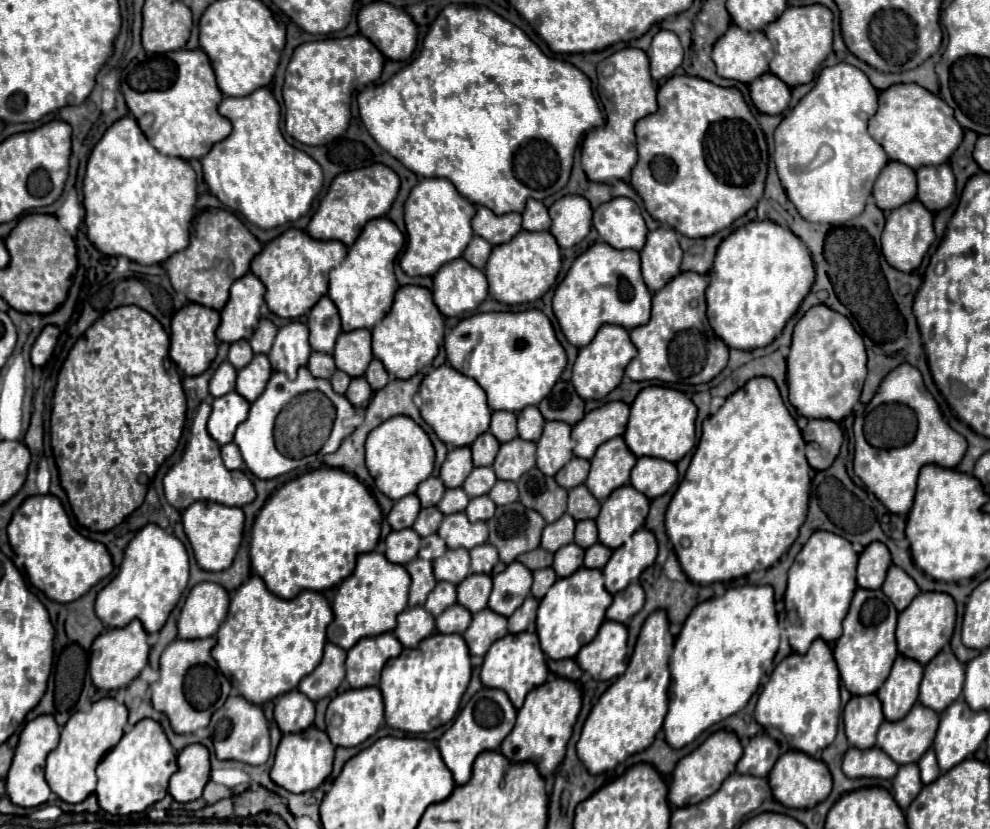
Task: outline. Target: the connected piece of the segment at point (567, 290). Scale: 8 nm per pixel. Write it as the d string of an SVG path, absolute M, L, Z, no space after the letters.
M596 242L578 256L566 278L554 292L554 314L566 340L584 348L604 324L616 324L626 330L644 326L650 320L652 292L640 278L640 254L636 250L616 250L604 242Z

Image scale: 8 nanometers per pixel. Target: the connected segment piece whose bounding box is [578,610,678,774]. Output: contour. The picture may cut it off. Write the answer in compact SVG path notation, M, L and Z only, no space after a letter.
M656 610L648 616L626 674L600 696L588 720L584 722L582 736L578 740L578 756L590 774L602 774L616 768L616 764L624 762L628 756L646 750L656 738L666 740L664 718L668 714L672 696L670 662L676 638L678 635L672 636L668 630L668 618L664 610Z

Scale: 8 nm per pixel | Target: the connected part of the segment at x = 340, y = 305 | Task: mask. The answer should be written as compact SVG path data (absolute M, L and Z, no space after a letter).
M376 218L364 226L360 238L348 248L346 260L330 272L328 298L332 298L334 306L338 308L344 332L356 328L370 330L376 326L376 322L380 322L380 318L384 318L384 314L388 314L398 290L395 262L404 243L405 237L394 222L388 218Z

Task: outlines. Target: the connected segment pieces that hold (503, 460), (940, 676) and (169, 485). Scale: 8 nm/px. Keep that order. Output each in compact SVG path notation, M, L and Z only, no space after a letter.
M514 438L500 446L500 452L494 460L494 472L498 480L516 482L524 472L536 464L536 444L522 438Z
M944 650L930 664L926 664L918 702L940 714L962 694L962 684L964 666L952 650Z
M202 402L196 412L196 418L192 424L192 436L190 436L190 442L184 450L182 460L176 466L172 466L168 470L168 474L164 476L166 500L170 506L174 506L180 512L198 500L208 500L208 502L218 502L224 506L242 508L256 498L256 490L254 490L252 482L246 478L246 474L240 470L232 472L224 466L224 462L220 458L220 446L206 430L208 416L210 416L210 406L206 402Z

